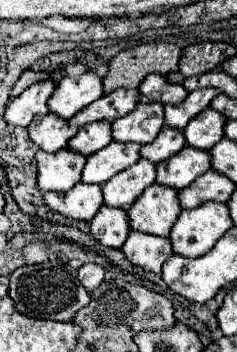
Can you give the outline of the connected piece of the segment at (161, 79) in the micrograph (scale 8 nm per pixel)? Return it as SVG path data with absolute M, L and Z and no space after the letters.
M150 73L142 85L140 85L140 93L144 93L140 97L140 103L154 103L154 101L160 101L160 103L180 103L182 99L186 99L188 91L182 87L182 85L176 85L176 83L170 83L164 75L160 73Z

